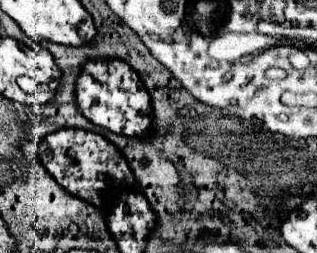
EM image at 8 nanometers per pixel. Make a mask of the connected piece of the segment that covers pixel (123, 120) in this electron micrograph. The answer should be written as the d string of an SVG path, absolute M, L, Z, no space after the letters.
M92 59L80 67L80 75L76 77L76 105L78 111L92 123L98 123L118 135L146 135L152 119L148 91L144 91L140 75L120 59Z

